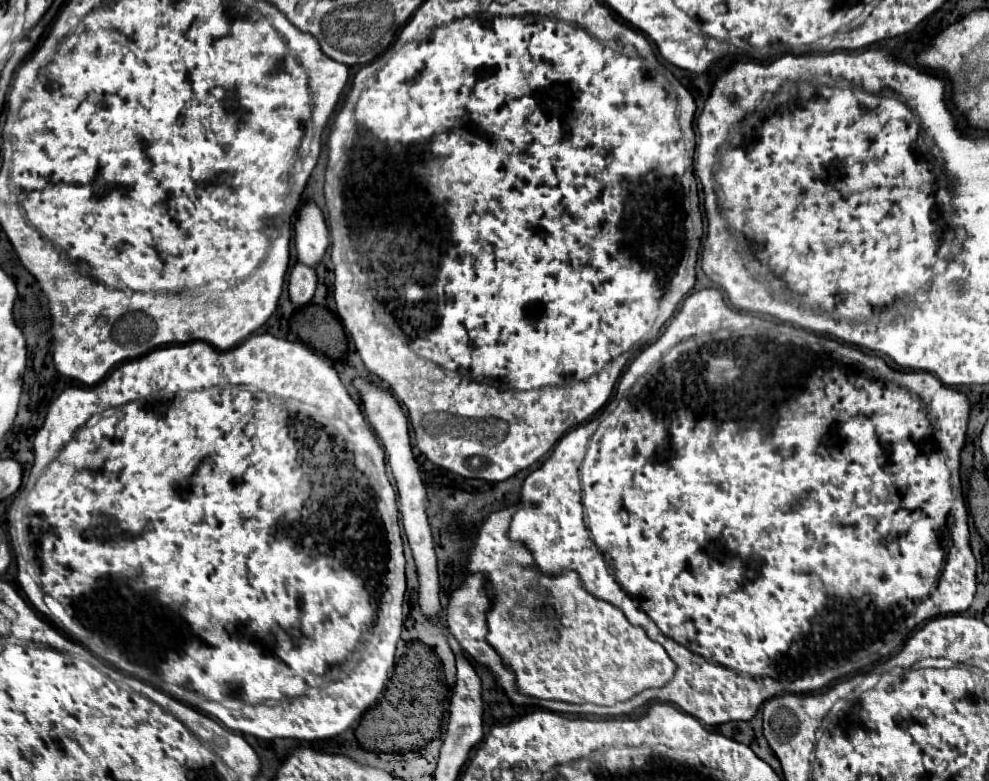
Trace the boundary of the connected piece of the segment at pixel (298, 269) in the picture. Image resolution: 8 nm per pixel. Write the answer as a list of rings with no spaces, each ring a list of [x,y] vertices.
[[[296,264],[290,272],[290,284],[288,284],[288,294],[294,306],[302,308],[306,306],[316,290],[316,272],[304,264]]]

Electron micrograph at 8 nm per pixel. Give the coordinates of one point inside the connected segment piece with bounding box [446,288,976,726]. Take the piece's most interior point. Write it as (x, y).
(748, 542)

